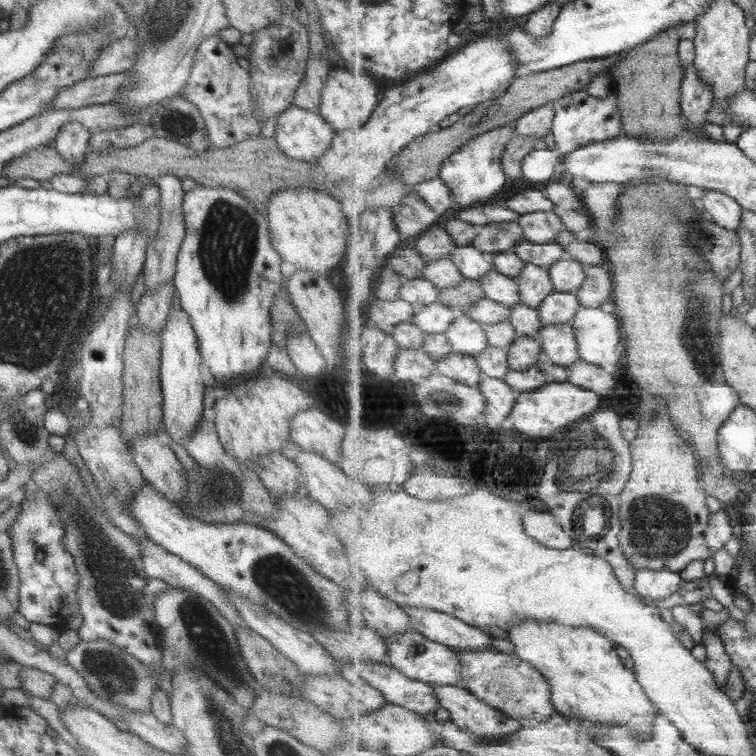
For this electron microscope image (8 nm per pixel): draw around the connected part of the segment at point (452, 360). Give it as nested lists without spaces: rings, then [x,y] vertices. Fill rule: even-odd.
[[[453,352],[448,358],[438,361],[439,372],[453,380],[472,387],[481,387],[485,374],[477,357]]]

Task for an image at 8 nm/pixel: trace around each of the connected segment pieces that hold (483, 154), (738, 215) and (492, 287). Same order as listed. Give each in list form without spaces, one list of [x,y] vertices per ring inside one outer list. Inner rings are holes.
[[[513,124],[492,130],[486,135],[478,136],[453,154],[443,165],[441,177],[451,188],[459,211],[478,205],[491,203],[495,196],[508,184],[509,176],[504,170],[502,157],[510,135],[518,133],[518,125]]]
[[[706,190],[706,195],[701,200],[701,207],[720,226],[739,232],[745,208],[736,198],[716,190]]]
[[[495,270],[482,279],[482,286],[486,288],[488,299],[512,308],[523,304],[520,284],[514,277],[505,276]]]

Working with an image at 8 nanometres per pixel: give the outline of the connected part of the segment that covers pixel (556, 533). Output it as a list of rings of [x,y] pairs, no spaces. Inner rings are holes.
[[[536,510],[536,512],[528,512],[523,519],[527,533],[546,547],[568,550],[576,544],[574,538],[564,530],[558,517],[552,512]]]

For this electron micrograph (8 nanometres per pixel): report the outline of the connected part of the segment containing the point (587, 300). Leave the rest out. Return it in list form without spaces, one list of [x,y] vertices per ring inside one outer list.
[[[601,265],[587,266],[586,272],[588,281],[577,295],[580,295],[583,306],[600,309],[615,296],[614,276]]]

